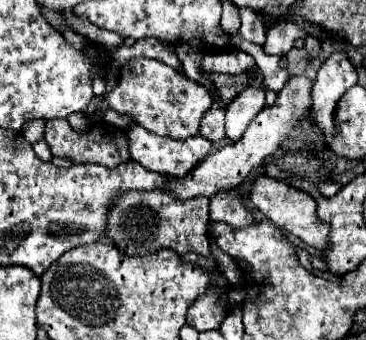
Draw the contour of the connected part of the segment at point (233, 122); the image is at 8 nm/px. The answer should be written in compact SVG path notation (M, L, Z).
M245 87L227 107L225 129L229 129L229 139L239 141L253 117L265 107L265 91L261 87Z

